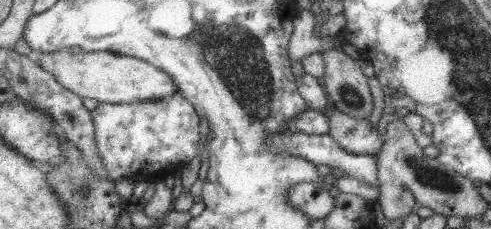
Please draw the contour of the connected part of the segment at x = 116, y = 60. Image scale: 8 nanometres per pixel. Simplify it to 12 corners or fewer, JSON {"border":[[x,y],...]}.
{"border":[[63,49],[36,55],[65,88],[99,103],[177,92],[134,56]]}

